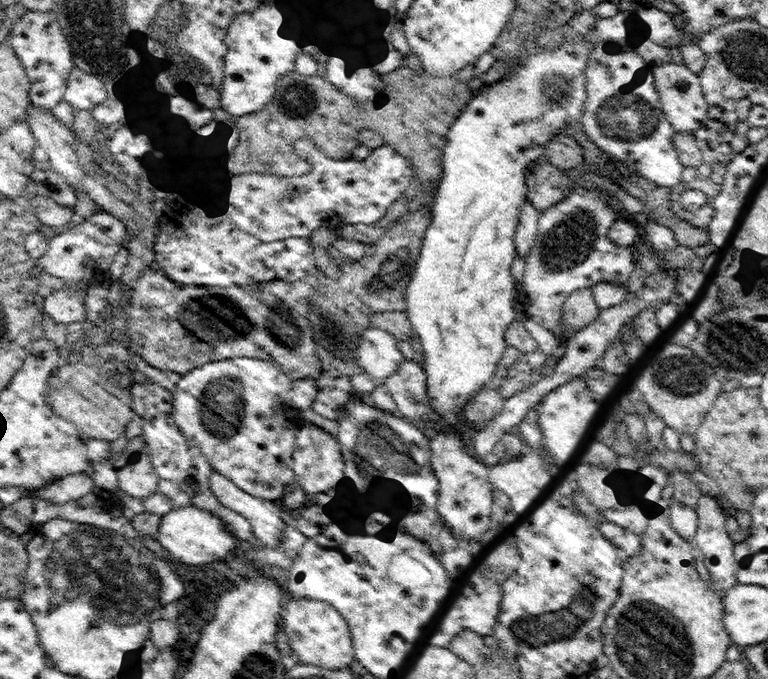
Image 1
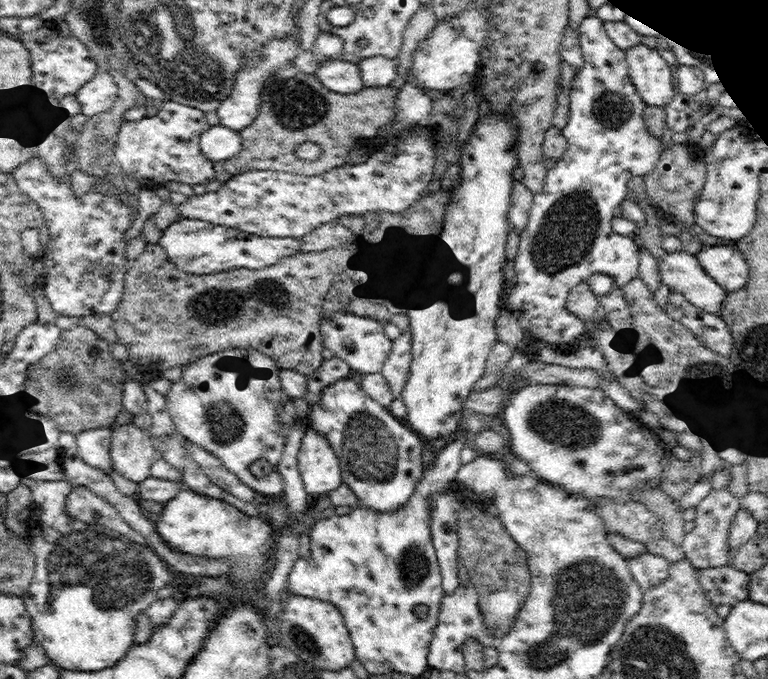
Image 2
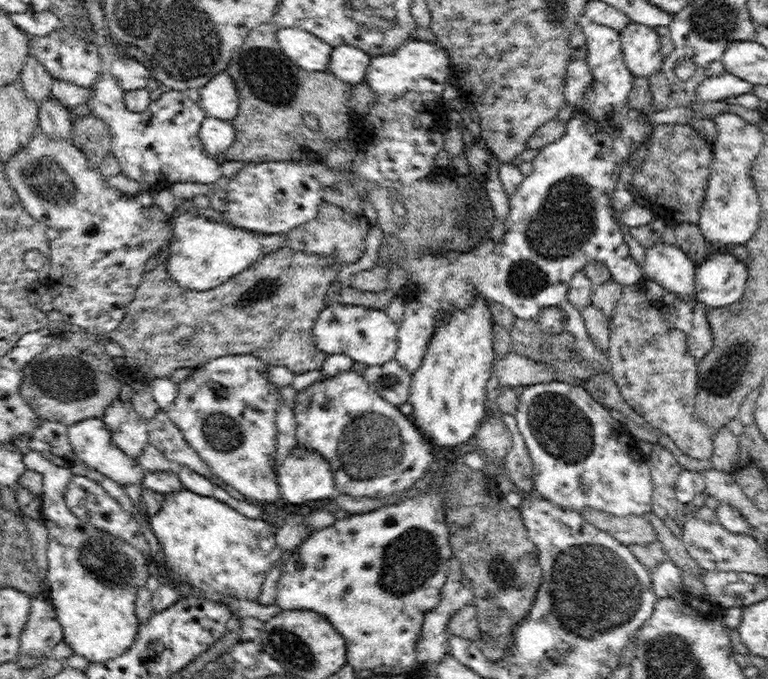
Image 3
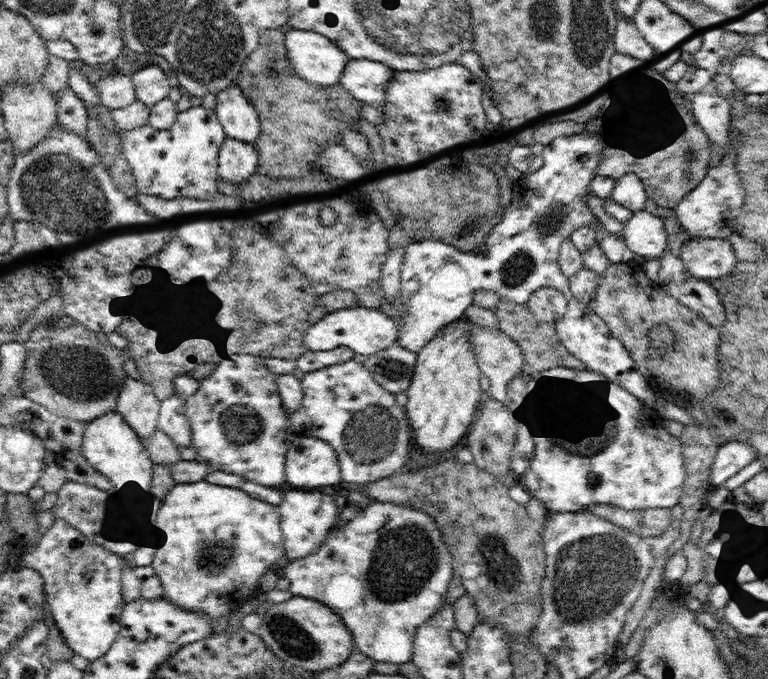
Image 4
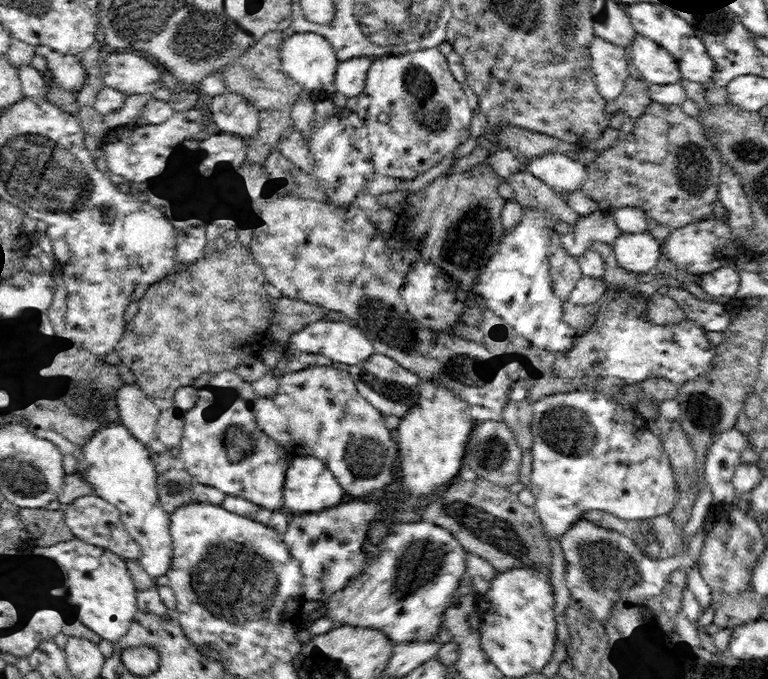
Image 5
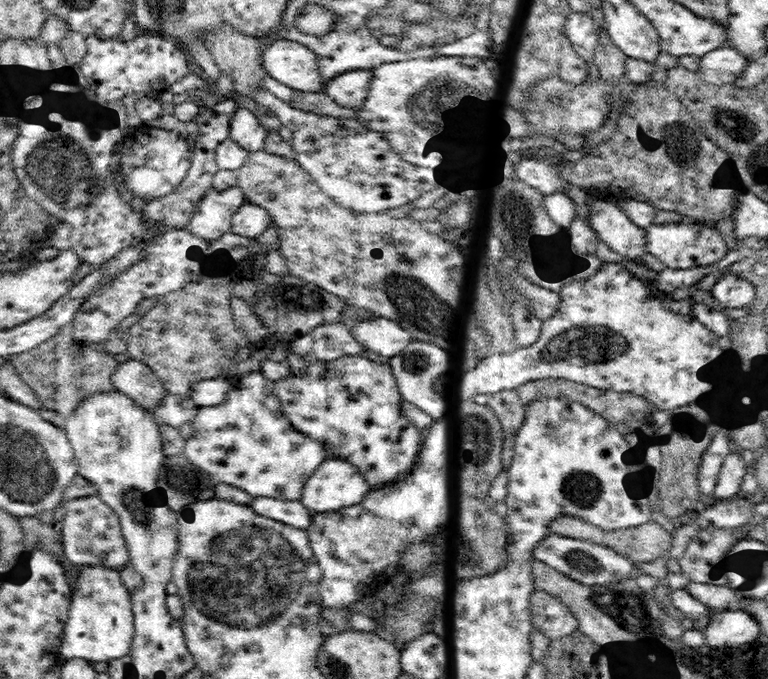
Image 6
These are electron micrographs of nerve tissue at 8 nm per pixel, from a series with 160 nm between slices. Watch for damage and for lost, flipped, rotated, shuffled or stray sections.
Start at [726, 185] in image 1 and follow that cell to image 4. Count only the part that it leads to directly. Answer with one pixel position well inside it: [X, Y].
[709, 210]

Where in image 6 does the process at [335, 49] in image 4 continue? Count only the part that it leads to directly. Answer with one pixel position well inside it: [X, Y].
[294, 66]

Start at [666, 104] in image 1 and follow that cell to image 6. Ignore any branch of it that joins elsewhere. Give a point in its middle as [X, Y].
[629, 28]

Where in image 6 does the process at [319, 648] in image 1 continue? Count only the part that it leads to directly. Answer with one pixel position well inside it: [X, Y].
[364, 665]

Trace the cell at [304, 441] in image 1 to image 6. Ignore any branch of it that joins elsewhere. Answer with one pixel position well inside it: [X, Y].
[334, 485]

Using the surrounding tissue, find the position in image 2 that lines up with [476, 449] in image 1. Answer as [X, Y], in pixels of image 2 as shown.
[453, 444]

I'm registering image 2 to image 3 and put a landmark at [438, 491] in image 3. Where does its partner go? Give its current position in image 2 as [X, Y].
[429, 496]

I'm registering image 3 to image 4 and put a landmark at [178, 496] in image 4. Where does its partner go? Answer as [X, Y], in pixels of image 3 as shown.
[175, 504]

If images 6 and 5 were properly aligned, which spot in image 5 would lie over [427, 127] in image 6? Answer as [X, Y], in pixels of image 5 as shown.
[399, 127]

